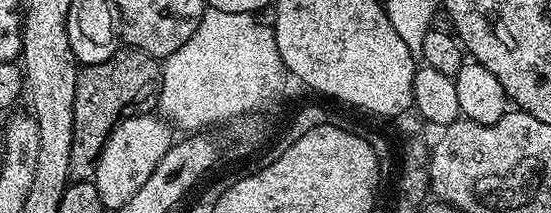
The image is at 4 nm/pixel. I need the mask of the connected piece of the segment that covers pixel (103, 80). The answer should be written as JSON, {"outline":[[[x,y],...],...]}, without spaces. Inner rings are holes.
{"outline":[[[119,49],[99,64],[80,66],[75,76],[73,145],[69,149],[69,173],[75,181],[94,180],[103,148],[108,146],[111,130],[124,118],[127,106],[138,95],[154,88],[161,79],[161,63],[152,55],[134,49]]]}

